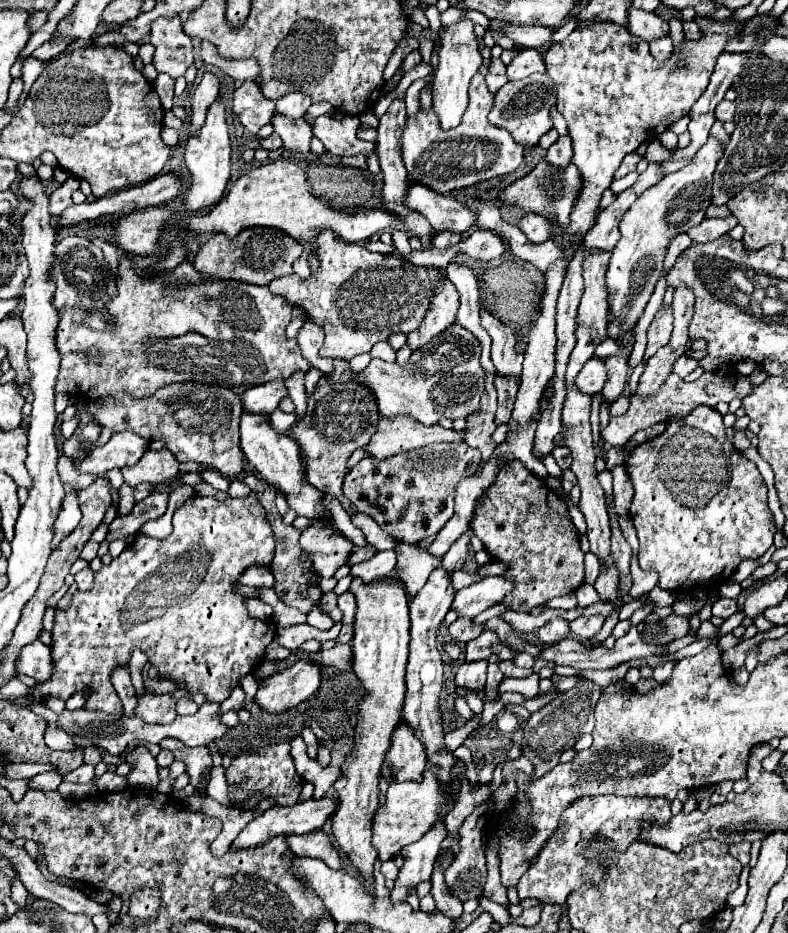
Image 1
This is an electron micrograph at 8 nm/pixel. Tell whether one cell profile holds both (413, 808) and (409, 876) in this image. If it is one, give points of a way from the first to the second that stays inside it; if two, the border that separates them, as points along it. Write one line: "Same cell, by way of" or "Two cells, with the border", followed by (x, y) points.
Two cells, with the border (401, 854), (401, 850), (406, 848), (406, 845), (418, 841), (427, 833), (427, 830), (430, 830), (430, 827), (434, 825), (441, 811)

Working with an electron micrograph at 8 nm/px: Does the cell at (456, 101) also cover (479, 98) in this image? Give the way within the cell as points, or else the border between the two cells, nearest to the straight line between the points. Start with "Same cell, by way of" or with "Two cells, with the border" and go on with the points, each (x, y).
Two cells, with the border (433, 108), (438, 114), (439, 124), (442, 126), (442, 129), (450, 130), (460, 125), (467, 109), (470, 81), (478, 72)

